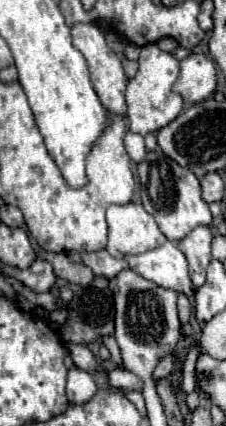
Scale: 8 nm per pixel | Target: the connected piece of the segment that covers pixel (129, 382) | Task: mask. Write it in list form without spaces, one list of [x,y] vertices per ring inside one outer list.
[[[114,368],[108,372],[108,384],[116,390],[142,390],[142,380],[126,368]]]

